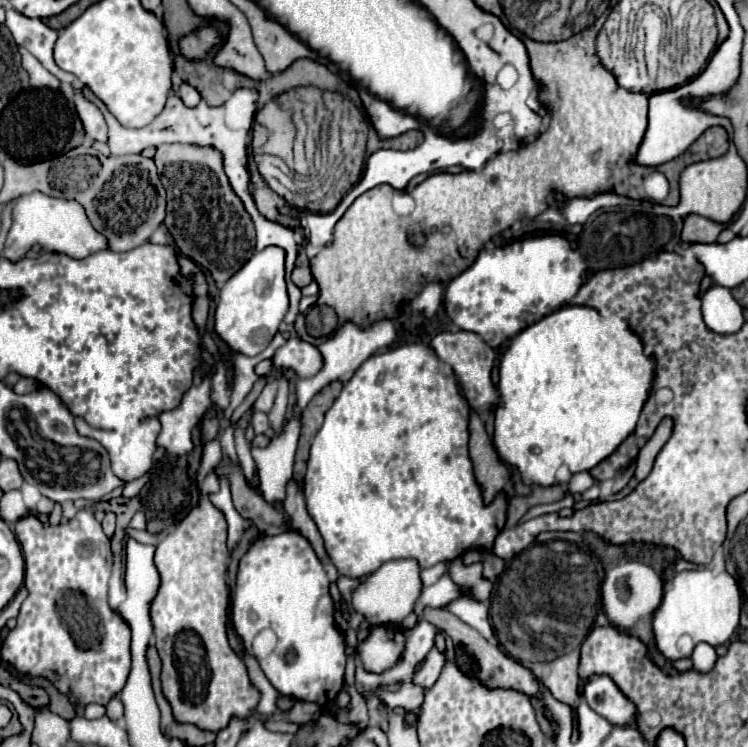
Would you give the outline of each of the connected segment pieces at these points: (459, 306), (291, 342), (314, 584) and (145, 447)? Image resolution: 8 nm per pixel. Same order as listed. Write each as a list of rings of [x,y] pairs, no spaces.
[[[555,233],[516,240],[504,248],[484,248],[476,262],[446,288],[446,312],[460,330],[476,332],[492,348],[570,302],[582,286],[587,266],[580,252]]]
[[[292,336],[272,356],[272,370],[294,370],[298,378],[310,378],[322,368],[324,360],[316,346]]]
[[[286,530],[276,536],[260,536],[252,542],[248,552],[240,558],[236,590],[234,590],[234,628],[242,638],[246,650],[250,652],[250,642],[254,636],[270,628],[278,636],[274,652],[260,660],[260,666],[274,688],[290,698],[316,702],[326,710],[334,706],[334,700],[344,684],[344,666],[346,666],[346,644],[342,632],[334,624],[334,602],[328,592],[328,576],[316,558],[310,542],[296,530]]]
[[[76,418],[76,430],[82,434],[82,436],[88,436],[88,438],[94,438],[98,440],[110,454],[110,462],[112,462],[112,472],[122,480],[122,482],[132,482],[140,476],[144,476],[152,464],[154,464],[154,452],[156,452],[156,438],[160,434],[160,422],[158,418],[146,418],[140,422],[140,426],[126,438],[120,438],[116,432],[110,432],[110,430],[96,430],[96,428],[90,428],[84,420]]]

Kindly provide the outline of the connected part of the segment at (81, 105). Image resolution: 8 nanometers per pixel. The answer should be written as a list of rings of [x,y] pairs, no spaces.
[[[74,84],[72,94],[74,94],[76,112],[78,112],[78,116],[80,116],[82,124],[84,124],[84,130],[86,130],[86,136],[90,136],[92,140],[102,140],[104,142],[108,128],[106,128],[102,112],[98,110],[96,104],[92,104],[90,100],[84,98],[80,84]]]

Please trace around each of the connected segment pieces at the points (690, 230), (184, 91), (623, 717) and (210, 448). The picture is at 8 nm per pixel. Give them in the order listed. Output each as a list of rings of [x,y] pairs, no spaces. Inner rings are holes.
[[[688,216],[682,228],[684,242],[714,242],[722,232],[722,224],[704,216]]]
[[[182,84],[180,90],[178,90],[178,94],[180,94],[180,98],[182,98],[182,102],[184,102],[186,106],[196,106],[196,104],[202,100],[200,94],[198,94],[198,90],[192,88],[190,84]]]
[[[592,676],[582,686],[590,708],[602,714],[614,726],[636,726],[636,706],[616,688],[608,676]]]
[[[214,439],[204,445],[202,452],[200,467],[198,470],[198,484],[202,484],[204,476],[220,464],[223,459],[220,443],[218,439]]]

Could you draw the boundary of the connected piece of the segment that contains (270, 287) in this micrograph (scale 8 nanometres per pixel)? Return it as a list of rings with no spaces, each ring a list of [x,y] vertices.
[[[268,246],[256,252],[220,290],[216,306],[216,332],[234,350],[246,356],[260,354],[280,328],[288,312],[286,292],[286,252],[278,246]]]

